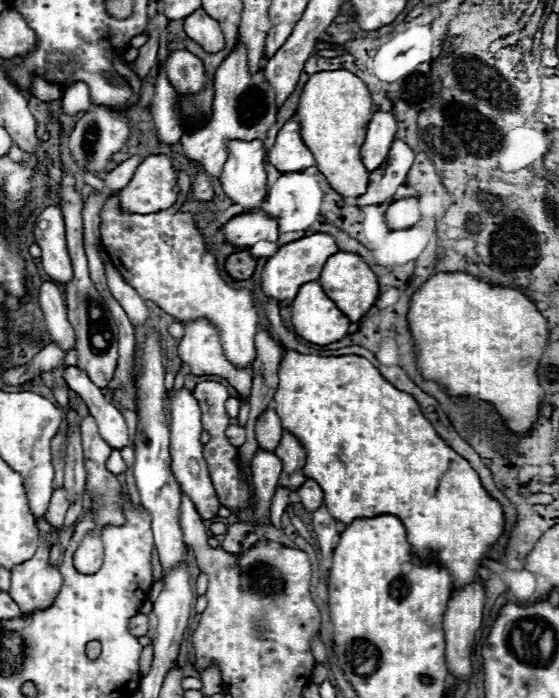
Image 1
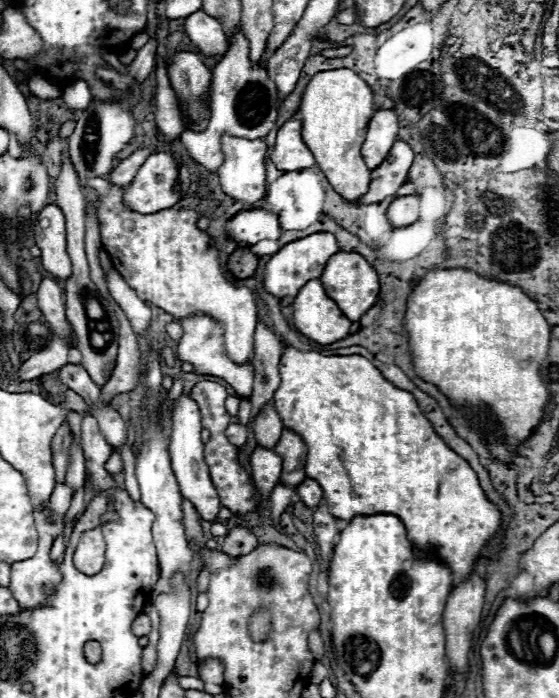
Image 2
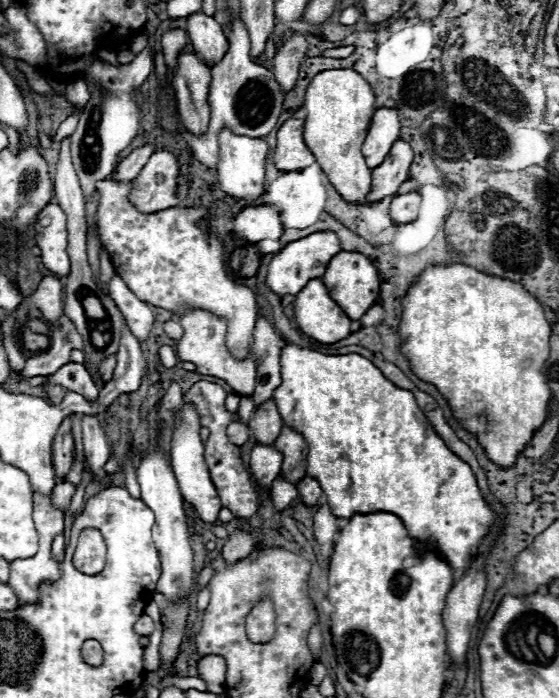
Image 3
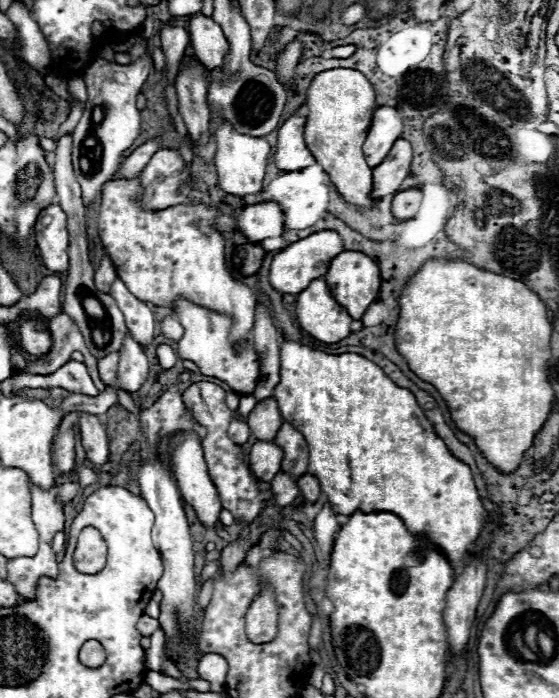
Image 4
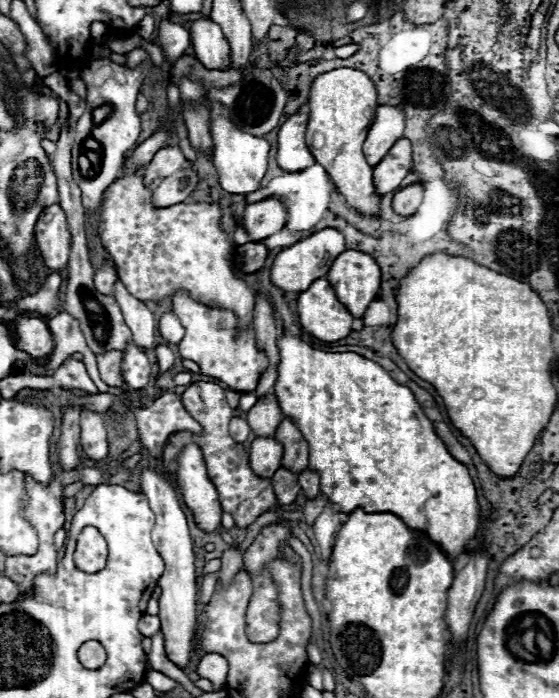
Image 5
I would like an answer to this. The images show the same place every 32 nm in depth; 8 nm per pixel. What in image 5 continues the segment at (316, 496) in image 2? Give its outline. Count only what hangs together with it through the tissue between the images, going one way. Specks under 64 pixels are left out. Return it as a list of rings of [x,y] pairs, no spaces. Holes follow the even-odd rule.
[[[304,470],[302,474],[298,474],[298,484],[308,500],[314,500],[320,494],[320,478],[312,470]]]

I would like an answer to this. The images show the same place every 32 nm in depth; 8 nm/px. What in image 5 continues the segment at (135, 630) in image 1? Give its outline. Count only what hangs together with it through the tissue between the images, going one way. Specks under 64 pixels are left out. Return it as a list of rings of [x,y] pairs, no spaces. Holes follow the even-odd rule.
[[[144,614],[142,618],[140,618],[140,622],[138,622],[138,630],[142,632],[142,636],[152,636],[154,632],[158,632],[160,630],[160,620],[158,620],[158,616],[148,616],[148,614]]]

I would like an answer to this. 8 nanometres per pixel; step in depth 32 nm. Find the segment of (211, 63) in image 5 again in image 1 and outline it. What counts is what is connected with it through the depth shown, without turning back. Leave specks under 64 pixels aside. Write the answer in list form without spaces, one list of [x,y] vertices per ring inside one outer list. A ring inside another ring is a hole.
[[[202,8],[192,12],[184,20],[184,32],[188,38],[198,42],[206,52],[220,52],[224,48],[224,36],[218,20],[210,18]]]

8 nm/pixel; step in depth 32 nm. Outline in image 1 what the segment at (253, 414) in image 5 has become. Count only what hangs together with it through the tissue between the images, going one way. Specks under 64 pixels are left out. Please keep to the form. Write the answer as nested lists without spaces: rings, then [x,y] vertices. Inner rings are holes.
[[[266,410],[258,422],[256,422],[256,440],[258,440],[258,446],[262,450],[268,450],[268,452],[274,452],[276,446],[280,444],[280,438],[282,438],[282,426],[280,426],[280,418],[274,410]]]

